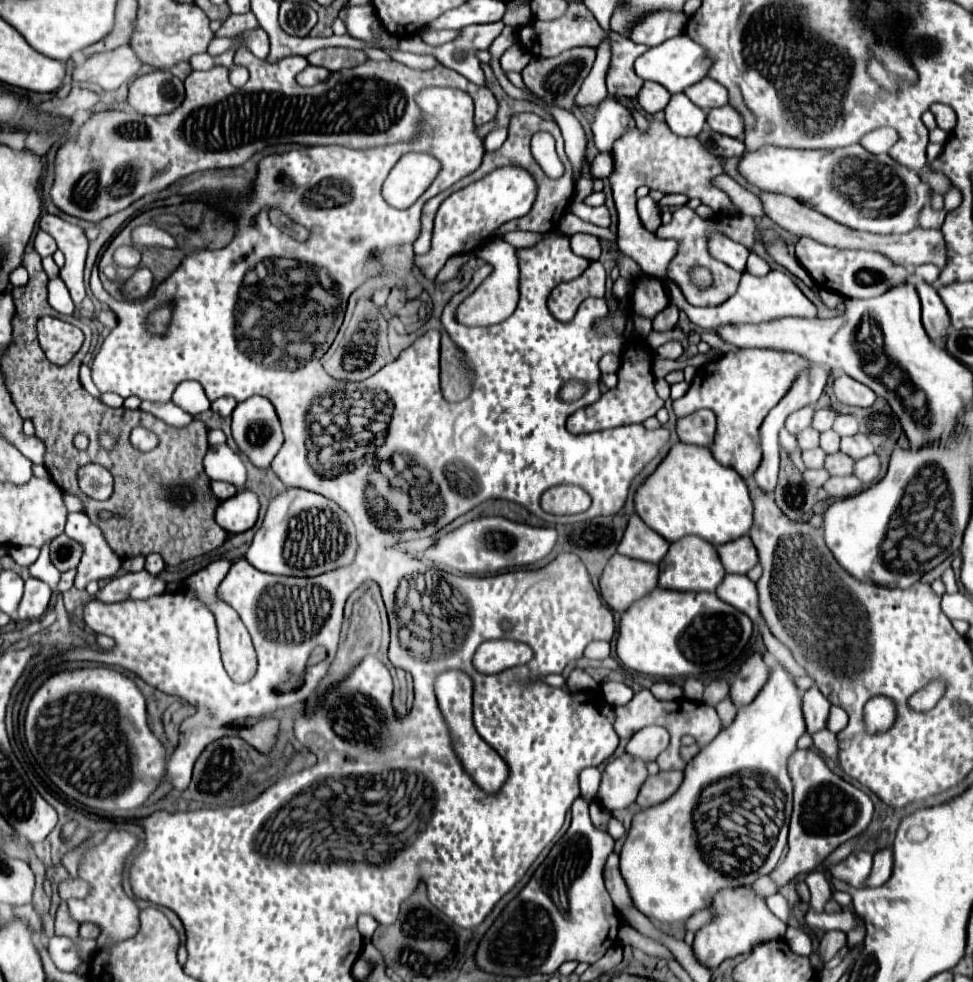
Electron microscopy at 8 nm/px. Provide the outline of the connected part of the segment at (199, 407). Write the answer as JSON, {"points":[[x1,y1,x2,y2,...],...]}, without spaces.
{"points":[[186,380,186,382,178,384,178,388,172,395,172,401,192,416,196,416,211,407,211,402,208,400,203,387,194,380]]}

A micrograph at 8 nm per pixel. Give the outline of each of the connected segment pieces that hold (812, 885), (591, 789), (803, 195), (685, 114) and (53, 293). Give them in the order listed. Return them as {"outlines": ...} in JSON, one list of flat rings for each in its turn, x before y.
{"outlines":[[[814,870,804,878,804,882,810,888,810,908,814,908,820,914,824,910,824,904,830,900,830,894,832,894,830,880,822,870]],[[584,768,580,774,580,790,582,790,582,798,586,798,586,802,592,802,596,798,598,786,600,786,600,770,598,768]],[[860,144,834,150,762,146,760,150,742,156,738,172,758,190,796,198,812,210,854,230,894,234,916,228,918,174,900,166,888,154,872,154]],[[674,94,664,108,668,128,678,136,698,136,706,124,706,112,694,106,686,94]],[[54,278,50,280,48,284,48,300,50,300,50,306,62,314,72,314,74,312,74,302,64,286,64,282,60,278]]]}

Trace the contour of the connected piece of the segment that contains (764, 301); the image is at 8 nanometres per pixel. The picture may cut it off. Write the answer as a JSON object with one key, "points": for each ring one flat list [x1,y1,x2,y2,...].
{"points":[[748,272,742,274,740,286,736,296,728,298,724,304,720,304,718,308,694,308,690,306,684,298,680,288,674,282,666,282,670,300,688,314,690,322,694,322,698,328,706,328,706,330,714,330,722,324,760,324,760,322,770,322,776,318,786,318,786,316,800,316,800,318,816,318,816,306,800,292,800,288,792,282,792,278,784,272,768,272,766,276,758,278,752,276]]}

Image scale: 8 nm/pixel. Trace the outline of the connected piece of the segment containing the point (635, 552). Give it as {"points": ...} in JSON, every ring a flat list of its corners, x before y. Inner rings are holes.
{"points":[[632,514,624,538,618,544,618,554,658,564,666,556,668,546,670,542,666,542,660,534,656,534,650,526,646,526,638,514]]}

